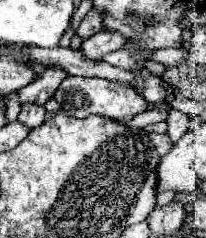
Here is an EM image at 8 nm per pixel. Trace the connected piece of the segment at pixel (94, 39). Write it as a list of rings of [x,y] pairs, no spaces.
[[[101,30],[97,34],[93,34],[91,38],[87,38],[81,46],[81,52],[91,58],[91,60],[101,60],[101,56],[115,52],[119,48],[123,48],[127,44],[127,38],[123,38],[119,32],[111,32],[111,30]]]

